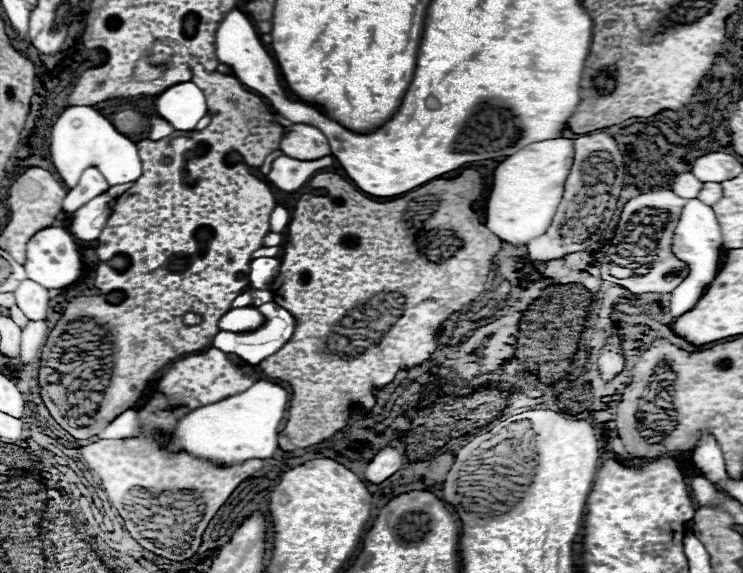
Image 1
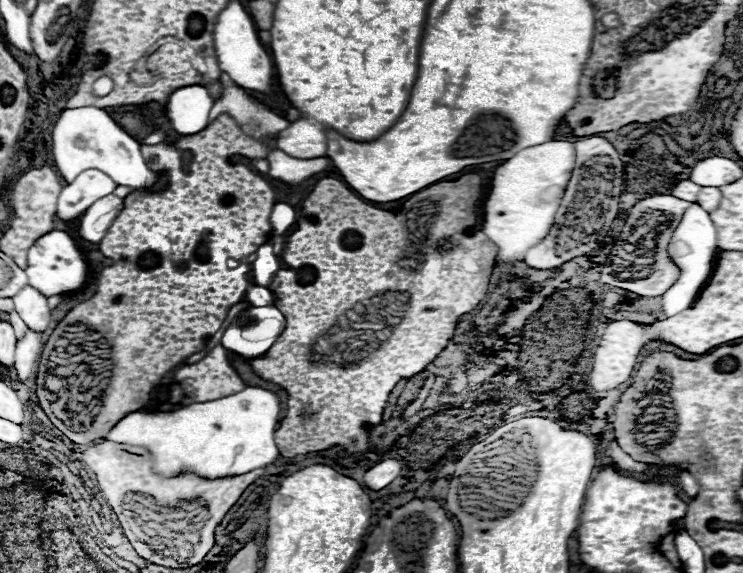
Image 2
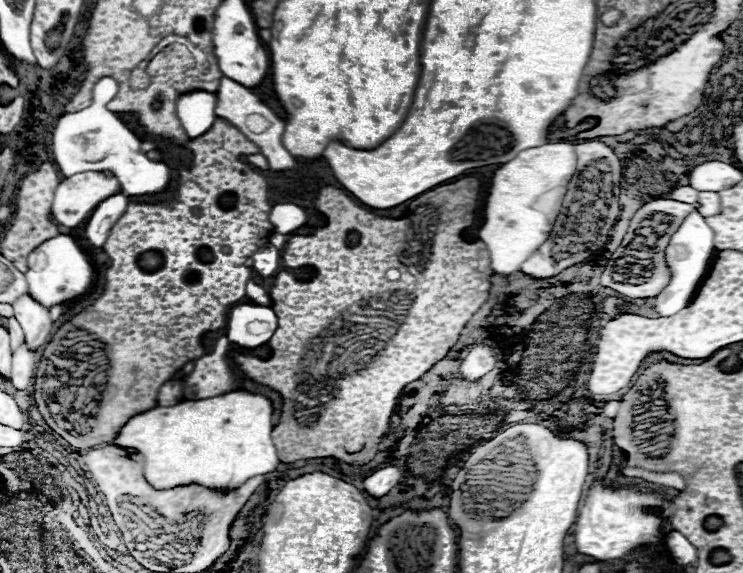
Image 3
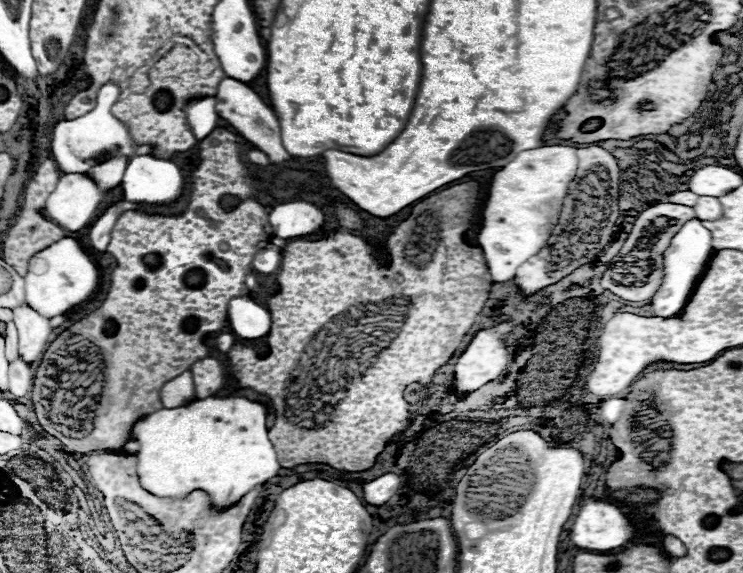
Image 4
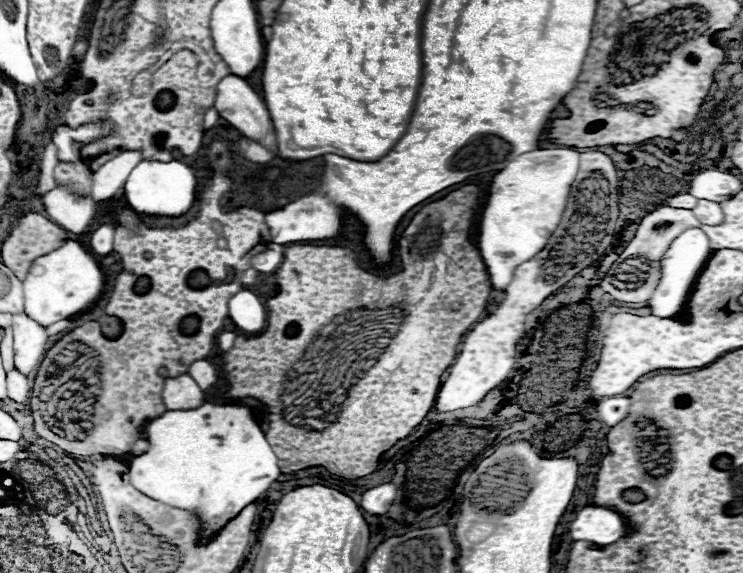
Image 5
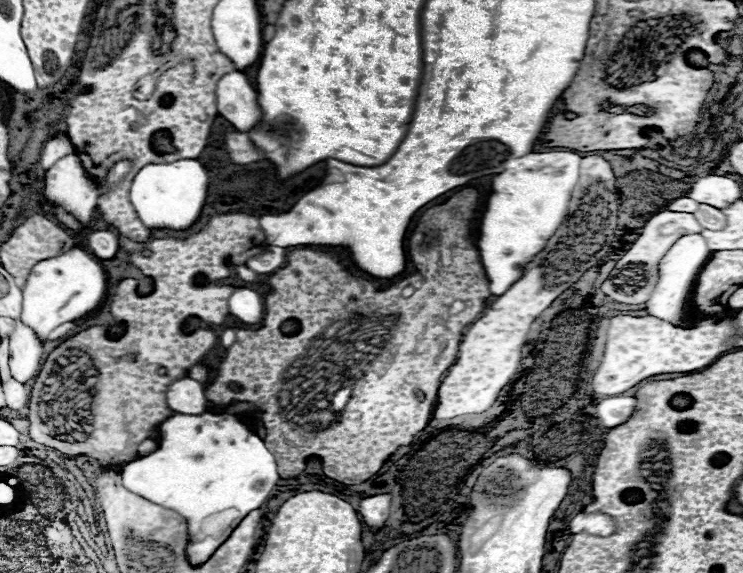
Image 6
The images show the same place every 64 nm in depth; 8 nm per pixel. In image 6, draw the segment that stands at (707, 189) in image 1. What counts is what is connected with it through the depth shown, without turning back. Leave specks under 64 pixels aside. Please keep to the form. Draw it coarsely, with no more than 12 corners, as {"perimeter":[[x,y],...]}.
{"perimeter":[[702,204],[694,216],[706,230],[726,226],[724,212]]}

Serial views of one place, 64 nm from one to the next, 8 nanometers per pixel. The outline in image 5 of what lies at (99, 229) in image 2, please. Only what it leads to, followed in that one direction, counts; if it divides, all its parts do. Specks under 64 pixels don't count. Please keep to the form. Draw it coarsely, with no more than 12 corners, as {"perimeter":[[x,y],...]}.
{"perimeter":[[114,224],[98,226],[90,248],[100,256],[114,250]]}

